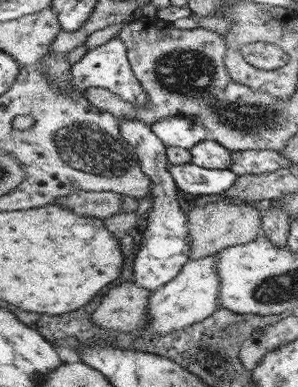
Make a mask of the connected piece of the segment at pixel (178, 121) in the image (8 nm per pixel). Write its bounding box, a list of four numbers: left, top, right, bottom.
[151,115,212,150]

